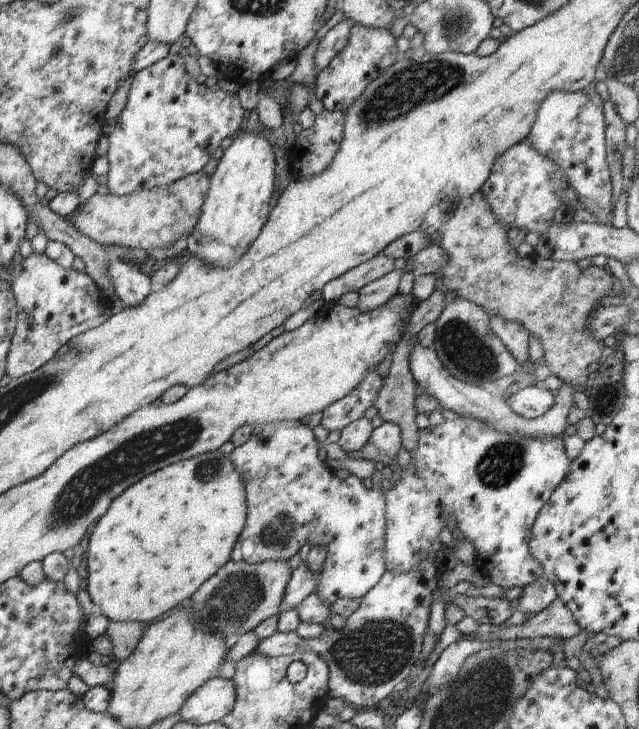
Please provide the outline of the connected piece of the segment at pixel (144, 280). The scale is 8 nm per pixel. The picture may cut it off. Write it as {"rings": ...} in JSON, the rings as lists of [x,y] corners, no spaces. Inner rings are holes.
{"rings":[[[120,259],[108,264],[108,280],[126,308],[140,306],[153,291],[151,277],[147,272]]]}

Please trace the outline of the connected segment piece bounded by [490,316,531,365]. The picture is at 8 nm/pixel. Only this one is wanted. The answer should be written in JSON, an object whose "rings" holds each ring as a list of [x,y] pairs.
{"rings":[[[500,316],[490,317],[490,326],[519,365],[529,359],[528,346],[530,344],[528,344],[528,340],[530,340],[531,334],[524,329],[524,326],[518,322],[508,322]]]}

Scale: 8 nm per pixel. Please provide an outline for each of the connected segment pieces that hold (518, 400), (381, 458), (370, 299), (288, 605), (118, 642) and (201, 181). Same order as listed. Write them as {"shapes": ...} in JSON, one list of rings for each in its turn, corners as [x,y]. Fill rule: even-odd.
{"shapes":[[[[530,385],[520,389],[508,398],[508,406],[518,416],[526,419],[542,417],[543,414],[552,408],[555,397],[550,390],[536,385]]],[[[383,422],[381,426],[373,429],[370,440],[364,444],[362,450],[352,452],[347,457],[389,466],[390,463],[398,460],[401,446],[401,428],[396,424]]],[[[400,270],[389,272],[386,276],[370,282],[361,288],[359,292],[359,303],[357,309],[366,314],[370,310],[380,308],[391,296],[399,292],[399,282],[402,273]]],[[[306,561],[300,563],[298,568],[293,571],[286,590],[284,590],[284,598],[280,604],[280,612],[276,616],[280,616],[282,612],[294,610],[307,597],[316,591],[321,572],[312,572]]],[[[110,621],[106,626],[106,636],[112,642],[112,655],[116,660],[128,658],[144,634],[141,622]]],[[[200,171],[174,182],[174,184],[143,190],[140,194],[126,196],[92,195],[80,204],[72,214],[65,217],[84,236],[102,246],[123,246],[131,249],[150,250],[150,248],[170,248],[182,236],[189,236],[198,218],[204,198],[208,194],[210,177]]]]}

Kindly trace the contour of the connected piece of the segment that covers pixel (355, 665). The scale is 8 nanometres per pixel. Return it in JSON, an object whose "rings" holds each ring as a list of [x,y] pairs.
{"rings":[[[424,560],[418,568],[410,572],[386,571],[382,578],[363,597],[360,608],[351,614],[340,630],[326,627],[326,632],[320,638],[305,639],[296,632],[284,634],[275,632],[272,636],[258,642],[254,654],[277,657],[296,654],[301,651],[312,651],[320,655],[329,668],[328,696],[329,698],[342,698],[344,702],[358,710],[372,710],[384,705],[392,697],[392,693],[413,672],[420,662],[422,641],[428,631],[430,604],[433,592],[437,587],[440,572],[438,566]]]}

